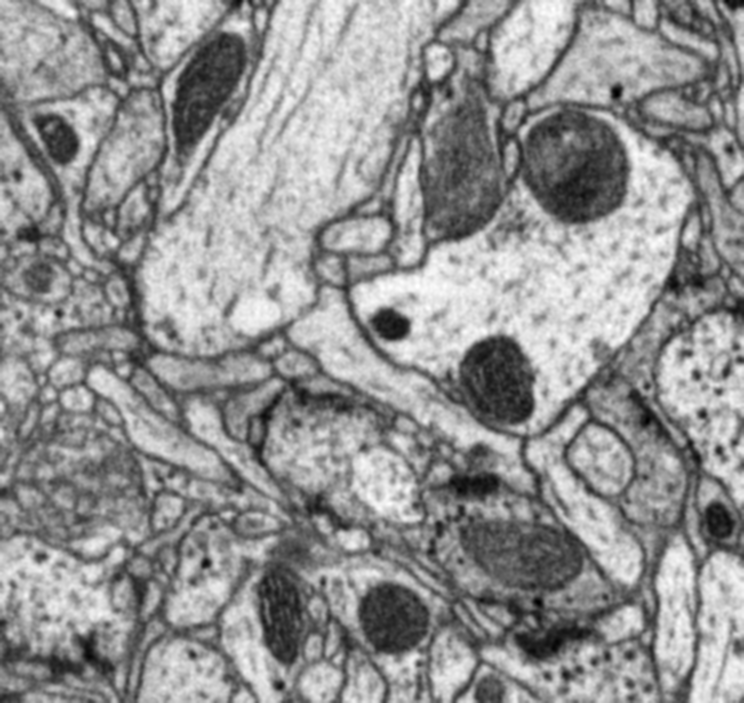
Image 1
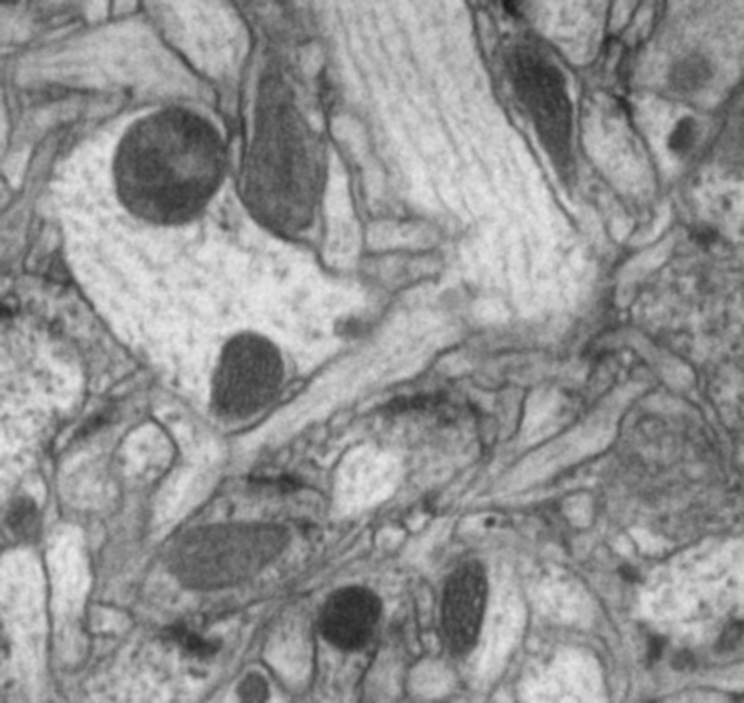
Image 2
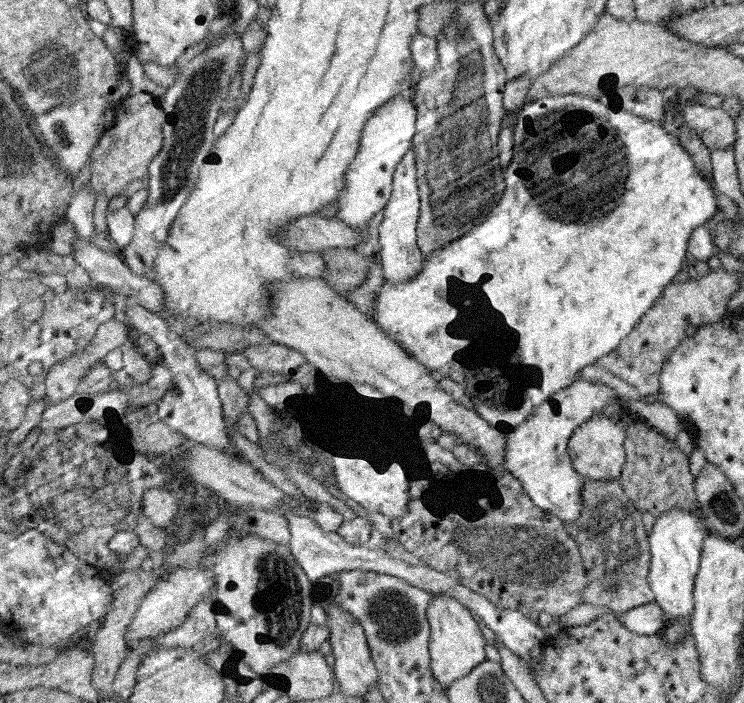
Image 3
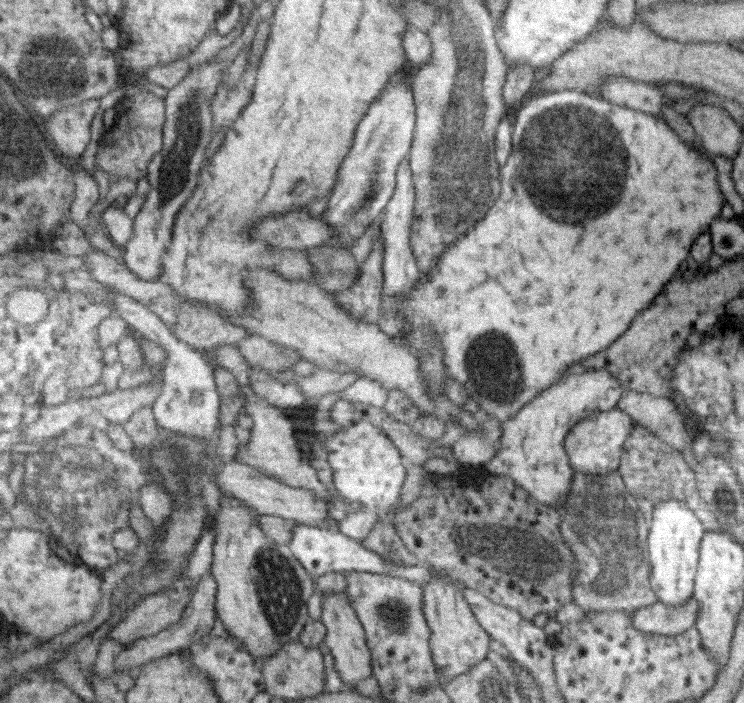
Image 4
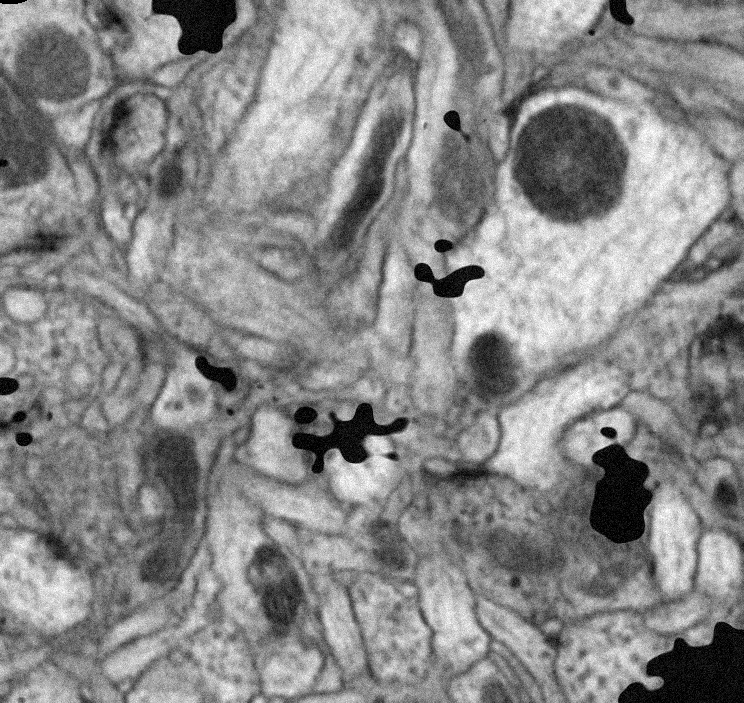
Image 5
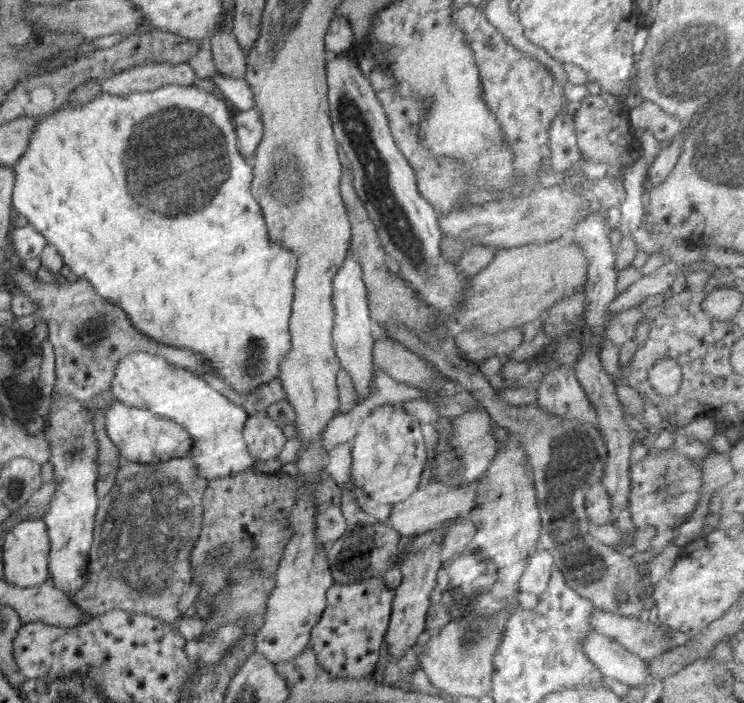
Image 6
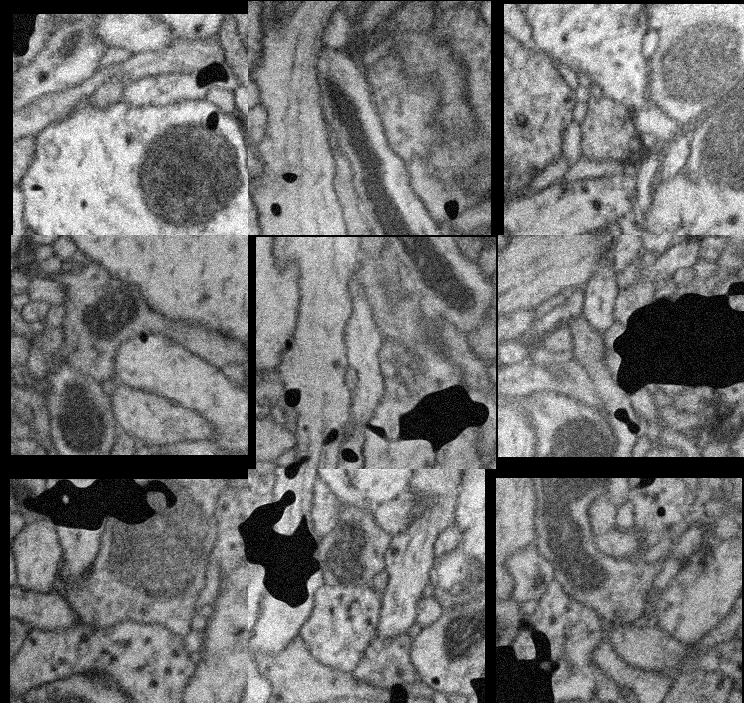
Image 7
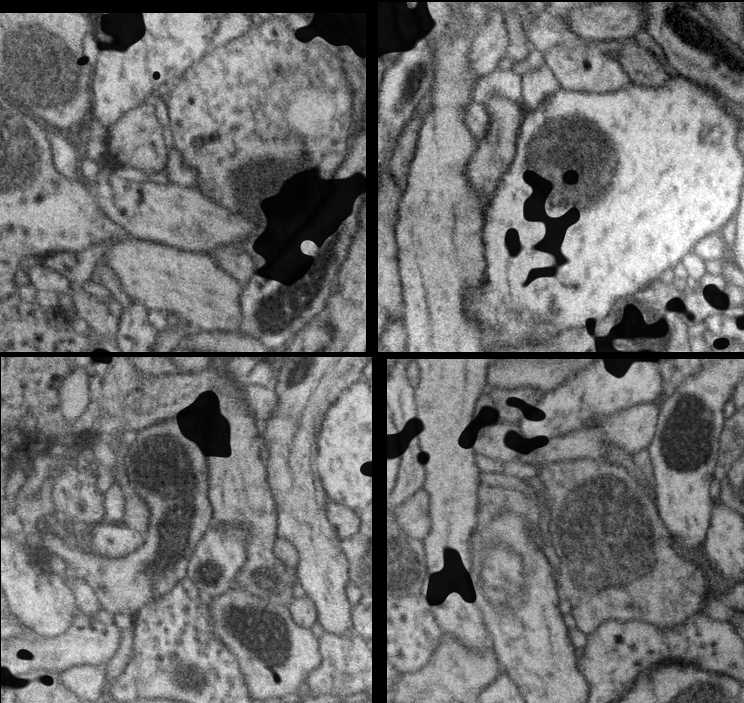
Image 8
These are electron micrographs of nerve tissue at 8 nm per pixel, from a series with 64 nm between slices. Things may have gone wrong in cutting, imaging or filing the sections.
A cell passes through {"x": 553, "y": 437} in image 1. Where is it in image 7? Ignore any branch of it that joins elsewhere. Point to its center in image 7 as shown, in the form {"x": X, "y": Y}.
{"x": 153, "y": 364}

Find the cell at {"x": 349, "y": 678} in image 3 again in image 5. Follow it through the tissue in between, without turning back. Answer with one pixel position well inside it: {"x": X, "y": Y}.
{"x": 343, "y": 634}

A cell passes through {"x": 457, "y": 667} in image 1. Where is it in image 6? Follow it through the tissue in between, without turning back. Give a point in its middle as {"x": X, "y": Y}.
{"x": 295, "y": 170}

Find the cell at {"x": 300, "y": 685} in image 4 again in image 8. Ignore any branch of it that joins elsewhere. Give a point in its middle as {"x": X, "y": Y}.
{"x": 277, "y": 655}

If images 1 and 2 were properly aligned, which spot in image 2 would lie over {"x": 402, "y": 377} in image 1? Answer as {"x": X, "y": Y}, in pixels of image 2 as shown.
{"x": 341, "y": 377}

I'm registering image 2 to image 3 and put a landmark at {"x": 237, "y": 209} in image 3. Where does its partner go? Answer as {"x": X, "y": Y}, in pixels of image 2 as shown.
{"x": 506, "y": 209}

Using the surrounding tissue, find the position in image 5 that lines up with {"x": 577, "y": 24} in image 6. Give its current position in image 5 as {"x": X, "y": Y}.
{"x": 166, "y": 24}

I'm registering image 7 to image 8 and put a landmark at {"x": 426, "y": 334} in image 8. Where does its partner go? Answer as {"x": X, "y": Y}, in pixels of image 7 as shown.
{"x": 330, "y": 335}

